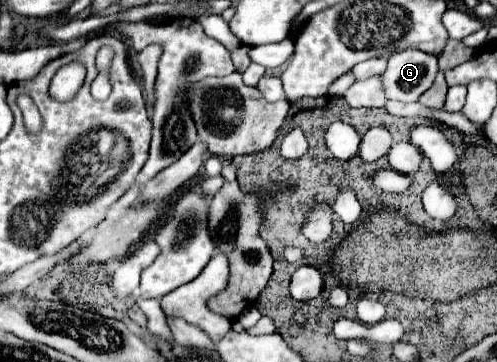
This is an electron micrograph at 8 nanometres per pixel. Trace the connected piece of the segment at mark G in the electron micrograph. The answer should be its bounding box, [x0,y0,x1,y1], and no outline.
[383,50,439,102]

